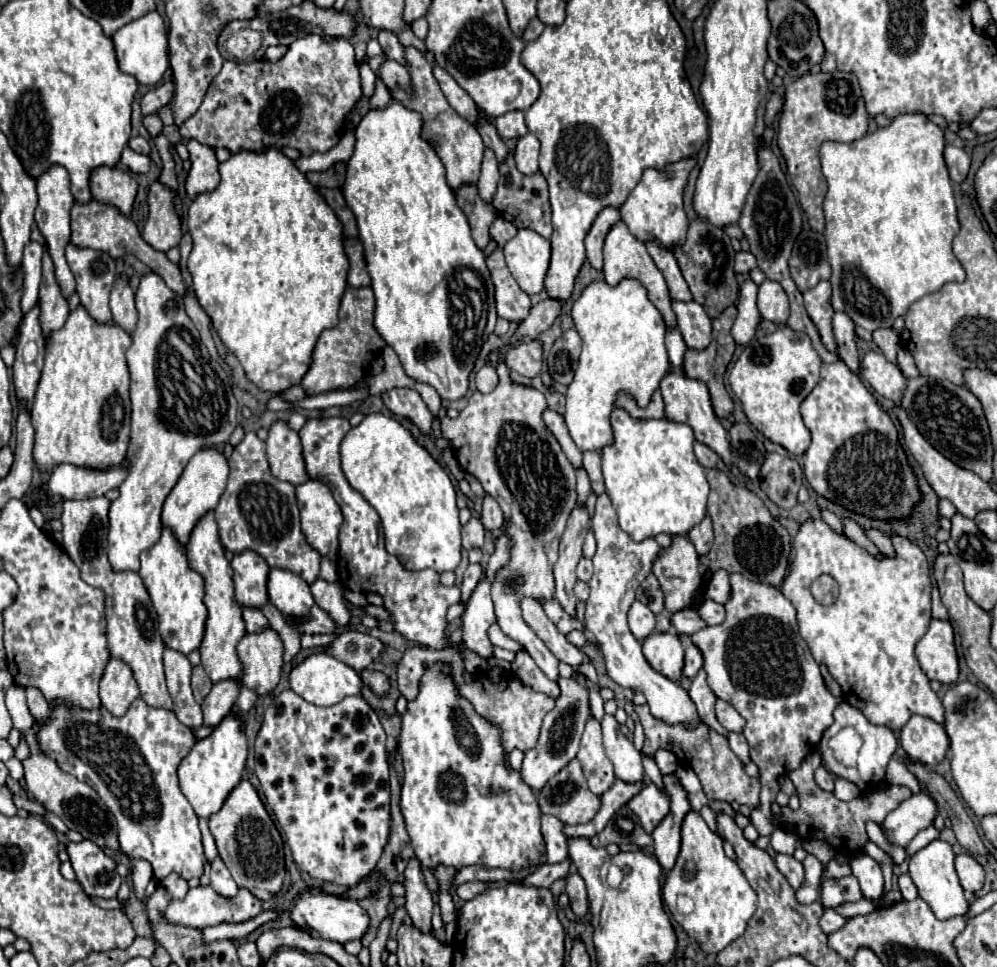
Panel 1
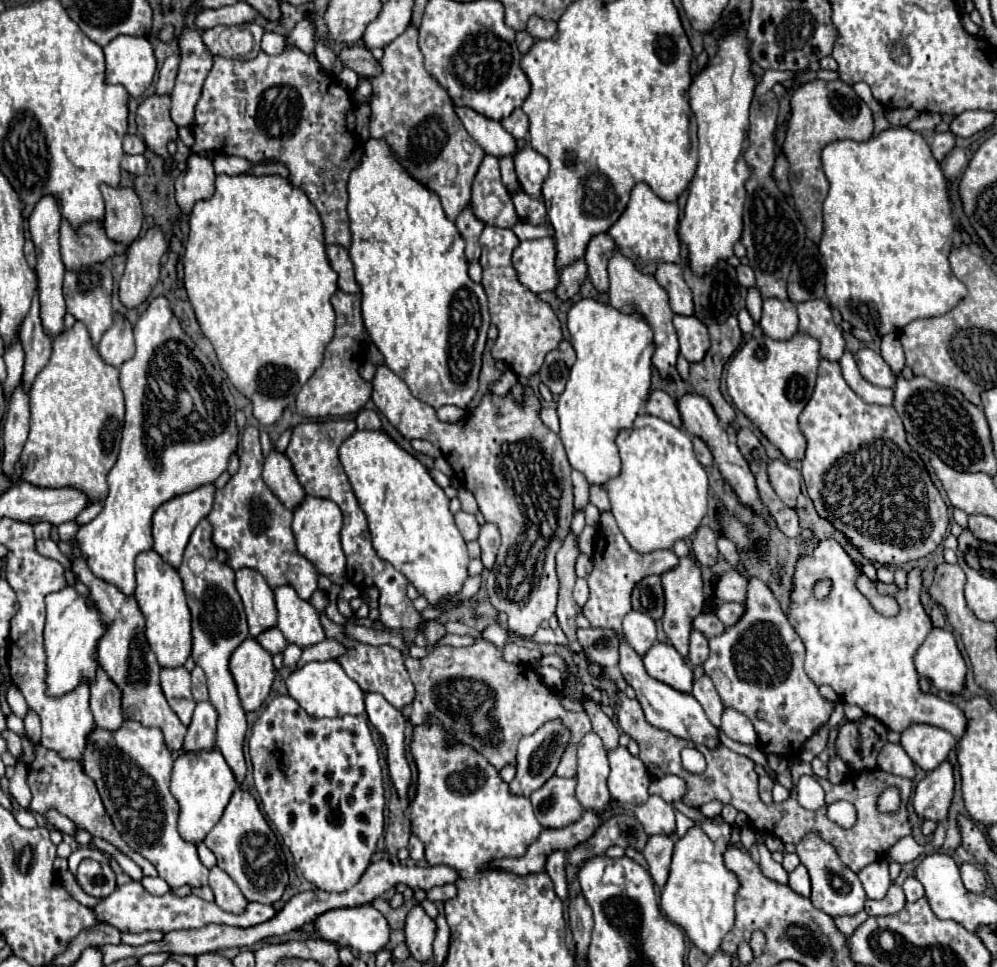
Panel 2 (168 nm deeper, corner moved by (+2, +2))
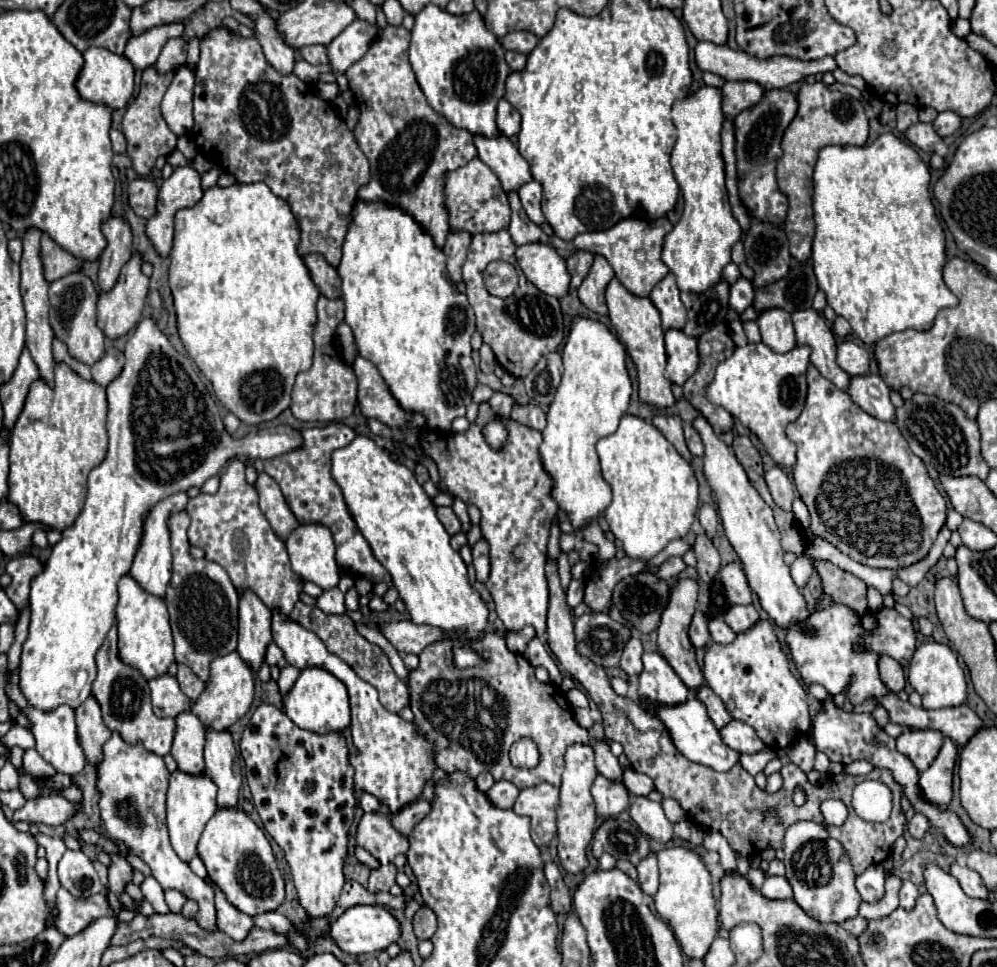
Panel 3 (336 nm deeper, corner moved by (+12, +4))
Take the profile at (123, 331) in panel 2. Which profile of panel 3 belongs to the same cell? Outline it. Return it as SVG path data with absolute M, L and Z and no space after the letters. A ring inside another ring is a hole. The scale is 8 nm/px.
M110 346L104 356L92 364L92 378L94 382L108 386L108 382L112 382L112 378L116 378L116 374L120 374L120 370L124 368L124 354L116 348Z

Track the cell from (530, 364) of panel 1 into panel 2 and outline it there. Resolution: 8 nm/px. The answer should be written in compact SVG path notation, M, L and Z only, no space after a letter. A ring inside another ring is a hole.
M486 226L480 236L482 256L482 286L488 296L490 306L490 318L492 324L498 328L498 338L492 348L492 356L496 360L502 360L510 366L510 370L520 378L530 378L536 374L546 358L546 354L564 340L562 326L552 310L552 306L544 300L540 300L534 292L530 292L524 284L520 284L518 274L512 266L512 252L520 244L516 234L512 230Z

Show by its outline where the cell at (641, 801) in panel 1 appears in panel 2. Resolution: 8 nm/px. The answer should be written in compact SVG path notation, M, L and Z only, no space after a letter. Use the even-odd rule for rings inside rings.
M650 796L648 802L634 808L634 814L640 820L640 824L648 836L652 836L652 834L674 836L676 834L674 810L660 796Z

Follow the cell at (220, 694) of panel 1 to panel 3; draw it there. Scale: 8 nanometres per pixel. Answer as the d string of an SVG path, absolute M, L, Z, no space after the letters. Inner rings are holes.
M192 710L176 716L176 734L170 754L182 772L198 774L204 770L204 732L206 726Z

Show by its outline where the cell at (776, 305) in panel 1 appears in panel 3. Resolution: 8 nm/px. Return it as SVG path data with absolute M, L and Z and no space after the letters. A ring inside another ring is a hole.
M782 308L762 310L756 318L756 324L762 334L762 342L774 352L788 352L796 346L796 336L792 328L790 314Z

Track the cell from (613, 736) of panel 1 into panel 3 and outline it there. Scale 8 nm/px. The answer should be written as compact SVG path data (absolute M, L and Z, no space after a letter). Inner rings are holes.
M598 774L592 784L592 796L596 802L598 816L604 816L604 818L618 816L630 806L630 800L632 800L624 782L608 780L602 774Z

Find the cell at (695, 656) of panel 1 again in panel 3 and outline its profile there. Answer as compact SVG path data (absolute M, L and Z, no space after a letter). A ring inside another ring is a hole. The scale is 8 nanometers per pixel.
M696 612L688 630L690 642L694 648L704 648L706 644L710 644L710 634L708 634L708 618L702 612Z

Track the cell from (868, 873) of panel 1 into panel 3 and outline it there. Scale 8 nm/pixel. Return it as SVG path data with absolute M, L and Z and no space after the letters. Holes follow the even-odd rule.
M880 864L868 866L860 876L856 876L856 890L864 902L876 902L884 894L884 870Z

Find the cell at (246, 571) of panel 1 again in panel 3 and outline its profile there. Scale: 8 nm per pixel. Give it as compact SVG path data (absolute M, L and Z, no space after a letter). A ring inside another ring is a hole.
M244 588L240 592L238 654L252 666L252 670L260 668L266 646L272 642L270 618L272 614L268 606L250 588Z

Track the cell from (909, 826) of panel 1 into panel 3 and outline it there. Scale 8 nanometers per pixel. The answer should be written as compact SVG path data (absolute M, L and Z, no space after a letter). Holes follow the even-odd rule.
M944 738L942 750L928 770L920 772L918 788L924 800L938 808L946 808L952 798L952 774L956 762L956 744L950 738Z

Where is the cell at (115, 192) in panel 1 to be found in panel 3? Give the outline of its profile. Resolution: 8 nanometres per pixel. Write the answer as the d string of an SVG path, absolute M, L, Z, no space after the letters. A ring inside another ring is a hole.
M108 218L102 224L102 234L108 244L100 256L98 286L110 290L116 284L122 266L132 256L132 230L124 218Z

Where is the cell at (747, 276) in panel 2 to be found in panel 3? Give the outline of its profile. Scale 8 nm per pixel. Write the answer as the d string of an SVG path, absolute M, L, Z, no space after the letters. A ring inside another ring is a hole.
M740 276L732 286L730 286L730 306L736 310L736 312L744 312L754 300L754 290L752 290L752 284L748 278Z

